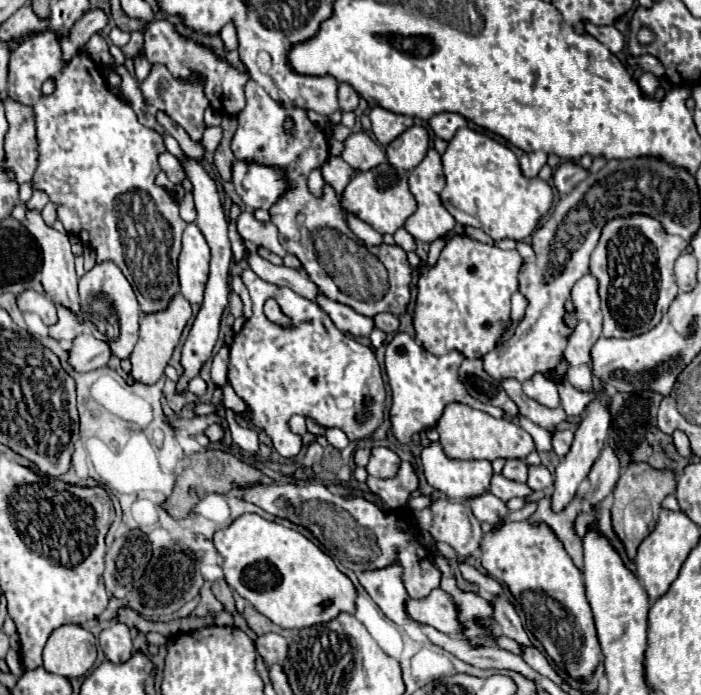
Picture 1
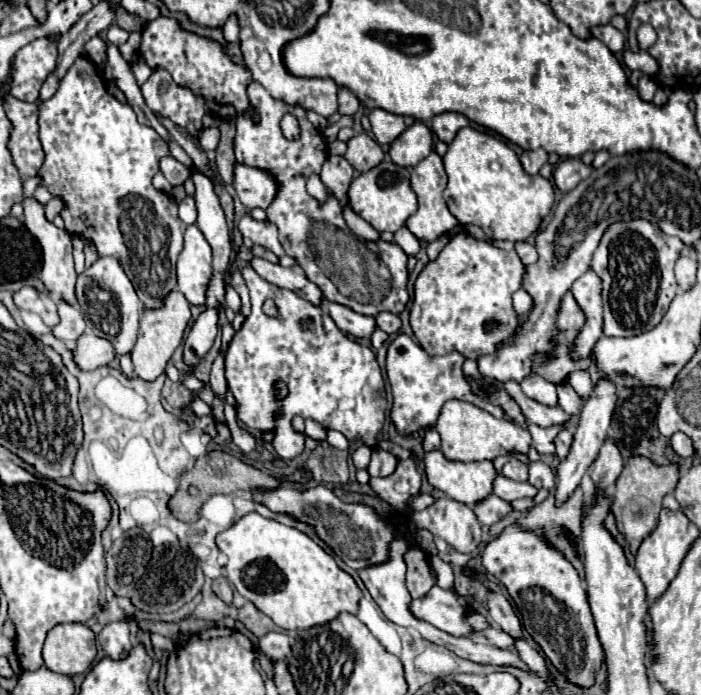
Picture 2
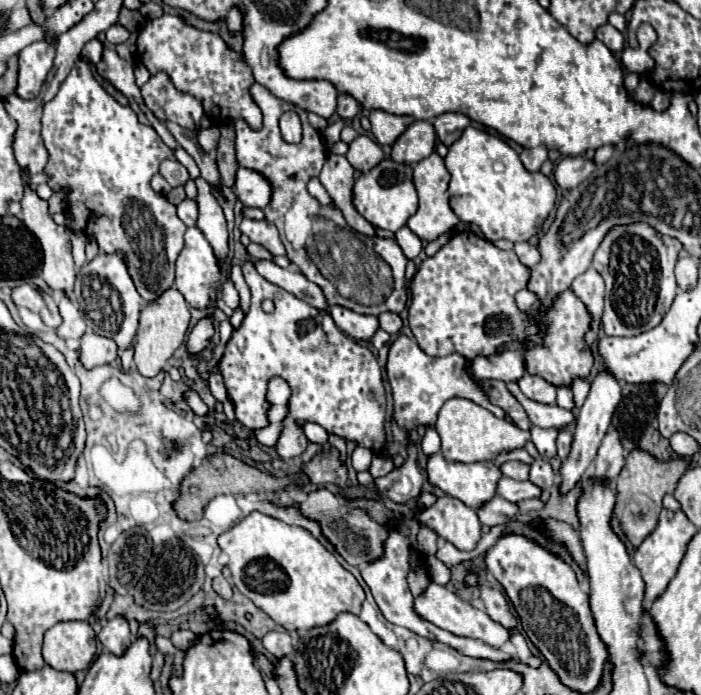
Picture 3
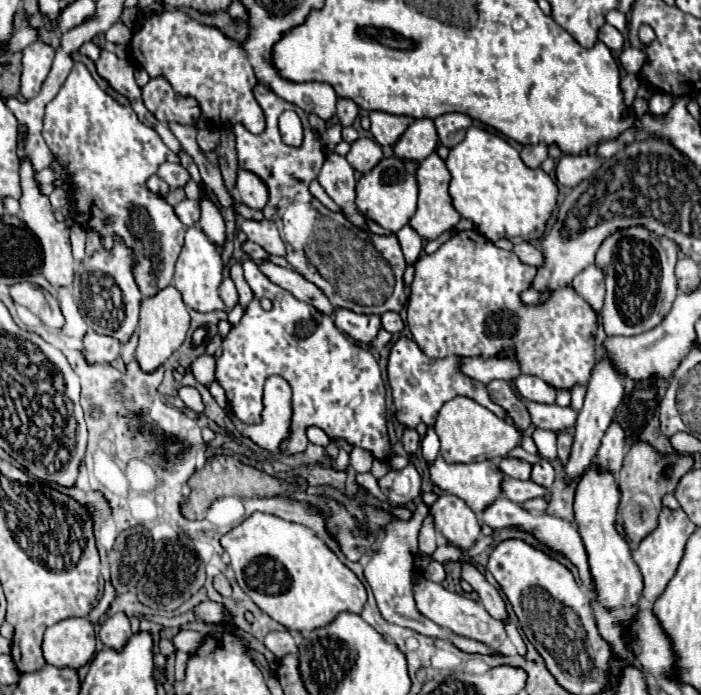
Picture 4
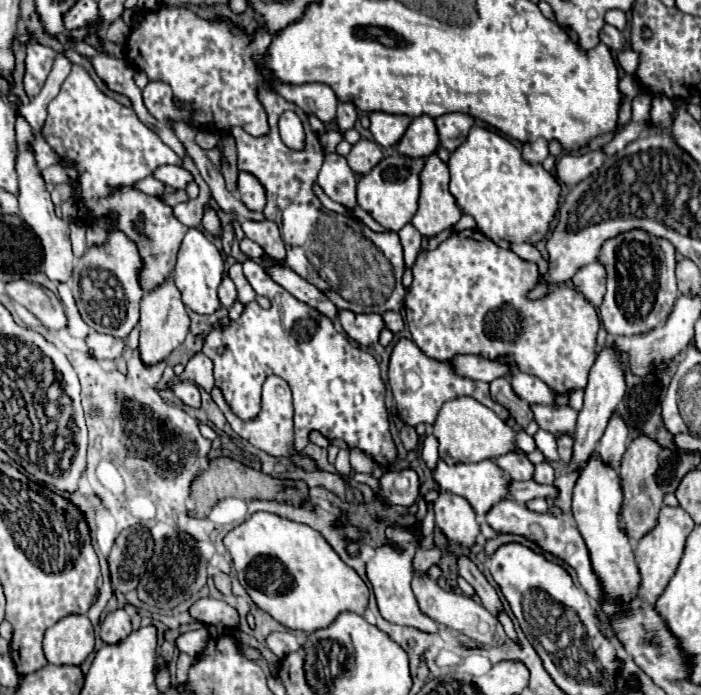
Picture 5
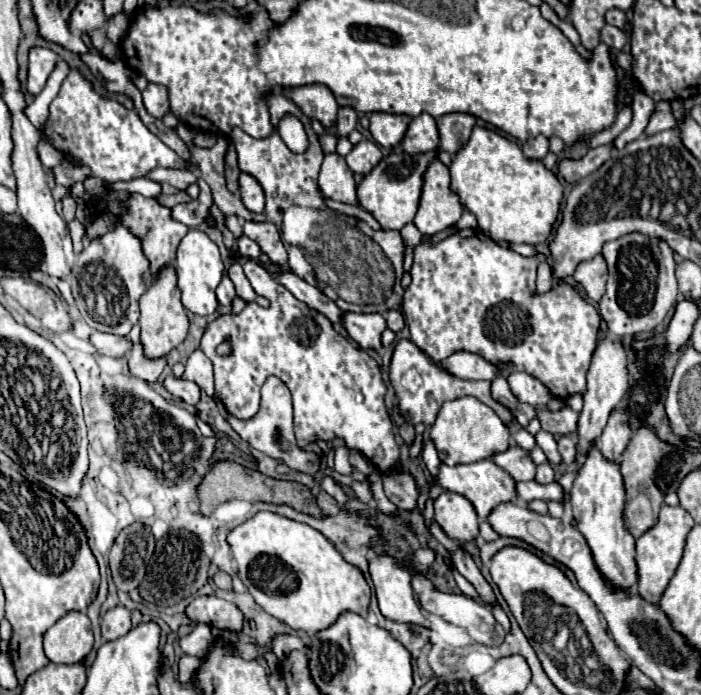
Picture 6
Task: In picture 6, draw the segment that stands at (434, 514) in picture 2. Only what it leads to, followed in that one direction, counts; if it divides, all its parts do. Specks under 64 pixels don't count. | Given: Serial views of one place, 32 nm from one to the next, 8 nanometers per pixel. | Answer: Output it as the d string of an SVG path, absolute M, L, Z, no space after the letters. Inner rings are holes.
M442 492L434 500L436 510L436 522L446 532L448 538L452 538L458 544L474 542L478 536L478 516L472 504L454 492Z

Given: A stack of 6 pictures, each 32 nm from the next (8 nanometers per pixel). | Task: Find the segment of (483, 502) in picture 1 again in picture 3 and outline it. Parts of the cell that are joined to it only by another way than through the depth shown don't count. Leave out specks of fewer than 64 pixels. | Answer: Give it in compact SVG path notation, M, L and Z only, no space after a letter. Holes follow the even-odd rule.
M494 496L492 500L488 500L486 504L482 504L478 510L476 510L478 518L482 524L486 526L496 526L496 524L502 524L502 522L508 522L508 520L530 520L530 516L520 516L518 514L518 508L516 504L500 498L500 496Z

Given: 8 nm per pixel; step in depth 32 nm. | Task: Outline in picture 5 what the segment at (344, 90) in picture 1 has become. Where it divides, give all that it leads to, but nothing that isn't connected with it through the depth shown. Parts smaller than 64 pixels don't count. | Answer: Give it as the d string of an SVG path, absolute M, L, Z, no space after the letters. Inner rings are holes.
M340 102L338 114L336 114L336 122L338 122L340 132L352 128L354 122L356 122L356 116L358 116L358 112L356 112L356 106L352 102Z

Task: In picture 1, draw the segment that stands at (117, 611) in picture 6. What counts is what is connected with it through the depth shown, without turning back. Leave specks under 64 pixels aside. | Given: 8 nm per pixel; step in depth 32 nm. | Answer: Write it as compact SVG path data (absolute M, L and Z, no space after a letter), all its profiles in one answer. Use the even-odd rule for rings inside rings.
M114 624L106 630L102 630L98 644L100 644L106 660L112 664L122 664L132 658L132 638L130 638L128 626L124 626L124 624Z

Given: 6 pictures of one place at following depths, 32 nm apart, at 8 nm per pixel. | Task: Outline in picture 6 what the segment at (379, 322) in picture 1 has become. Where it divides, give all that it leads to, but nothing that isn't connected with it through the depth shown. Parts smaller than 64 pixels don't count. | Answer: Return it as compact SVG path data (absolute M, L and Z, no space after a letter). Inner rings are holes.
M388 310L384 314L384 318L386 318L386 324L392 332L400 332L404 328L404 316L400 310Z

